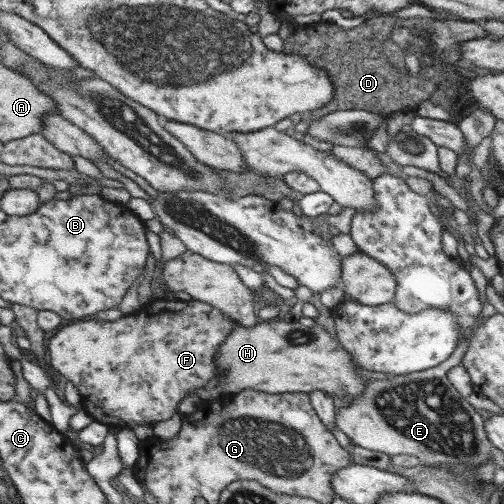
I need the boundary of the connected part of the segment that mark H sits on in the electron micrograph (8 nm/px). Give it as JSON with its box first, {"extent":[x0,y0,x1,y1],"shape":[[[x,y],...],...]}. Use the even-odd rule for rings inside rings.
{"extent":[215,320,367,400],"shape":[[[275,320],[263,321],[245,327],[235,324],[235,328],[225,336],[215,352],[215,366],[229,372],[221,374],[221,388],[231,396],[243,389],[253,389],[267,394],[283,392],[313,392],[323,390],[333,398],[350,398],[355,400],[363,394],[367,379],[355,371],[351,355],[341,347],[339,341],[319,327],[303,326],[298,320],[288,322]]]}

